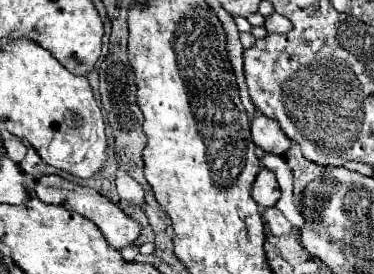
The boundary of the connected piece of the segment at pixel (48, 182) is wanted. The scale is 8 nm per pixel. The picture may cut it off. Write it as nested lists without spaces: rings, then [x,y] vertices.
[[[44,175],[44,177],[40,177],[40,179],[36,181],[34,191],[36,191],[36,195],[38,195],[44,203],[60,205],[60,207],[64,207],[64,209],[68,209],[68,211],[76,211],[76,213],[80,213],[82,217],[94,221],[96,227],[102,231],[104,239],[108,241],[108,245],[114,247],[114,249],[118,249],[118,251],[120,251],[122,247],[130,245],[130,243],[140,235],[140,225],[138,225],[132,217],[128,217],[116,203],[112,203],[108,197],[100,195],[98,191],[94,191],[94,189],[90,189],[90,187],[80,187],[80,185],[68,181],[68,179],[60,177],[60,175]]]

